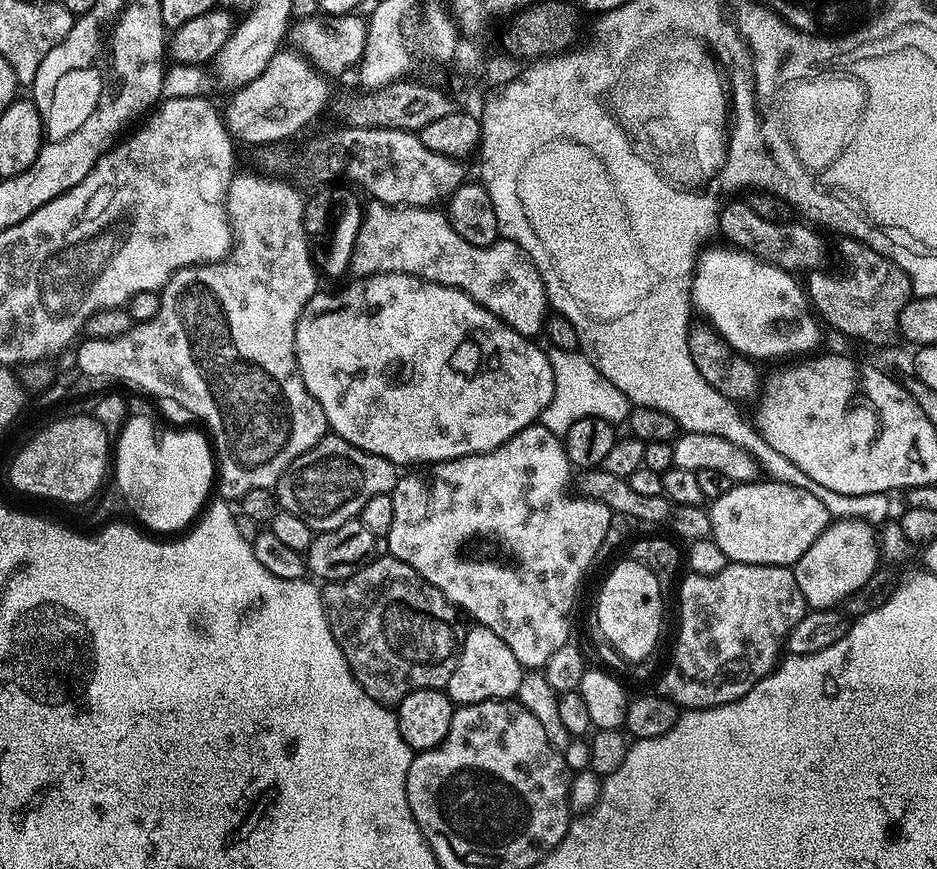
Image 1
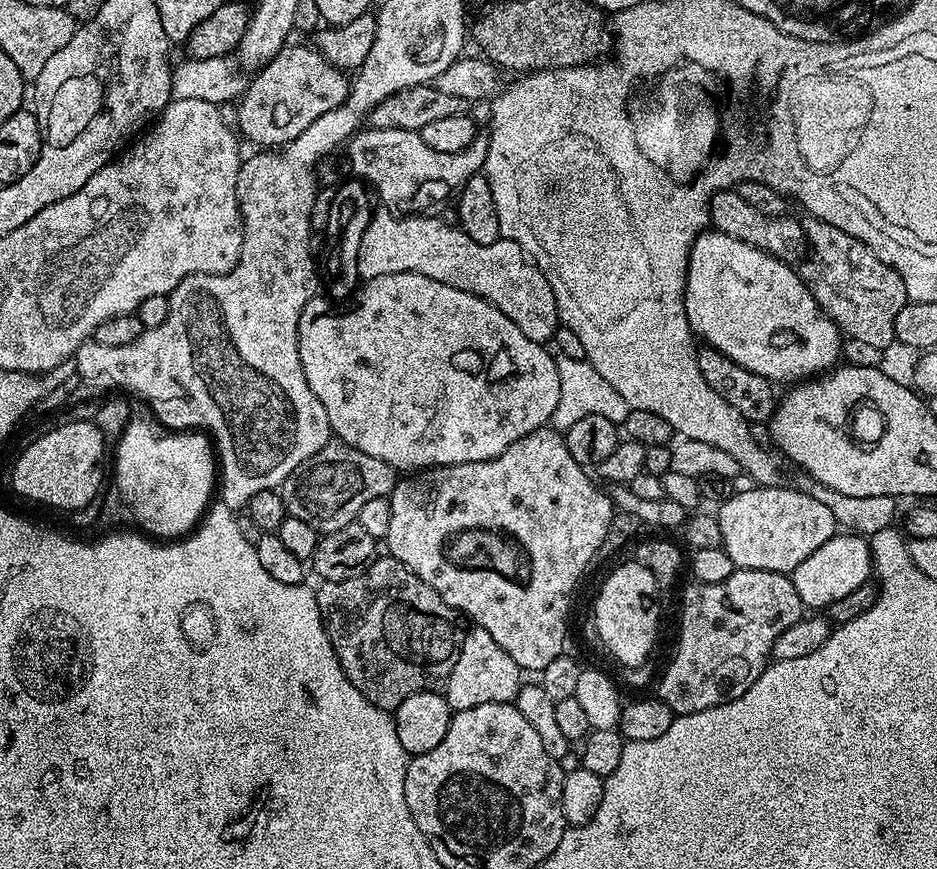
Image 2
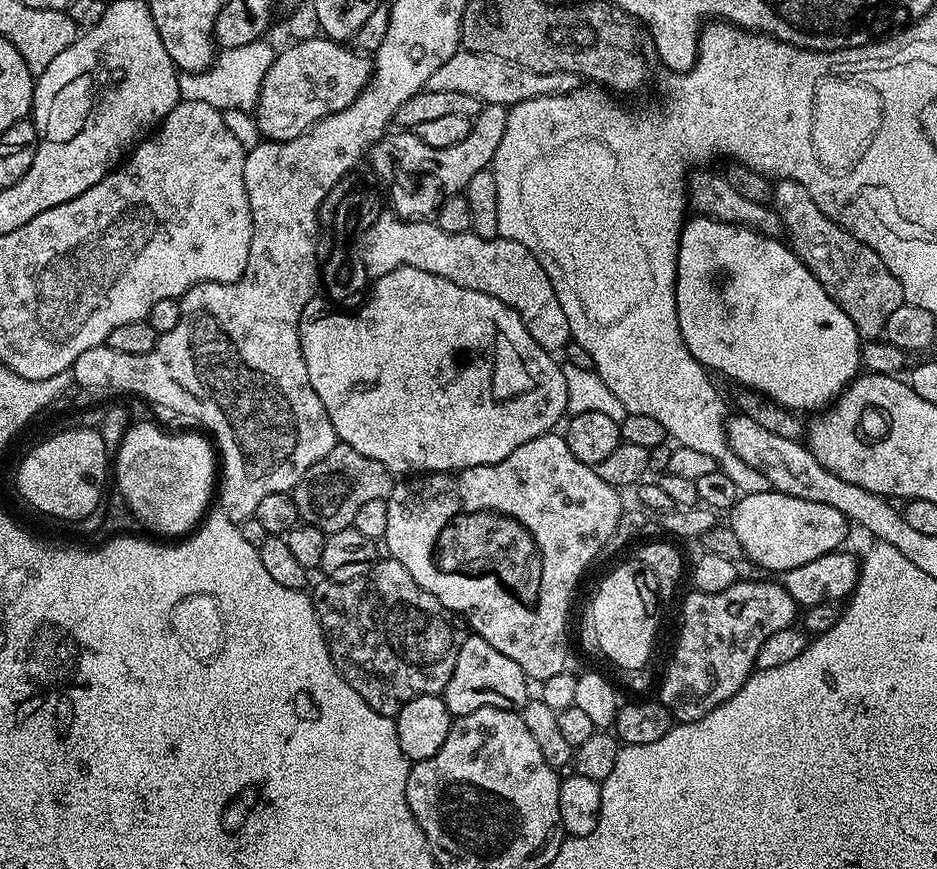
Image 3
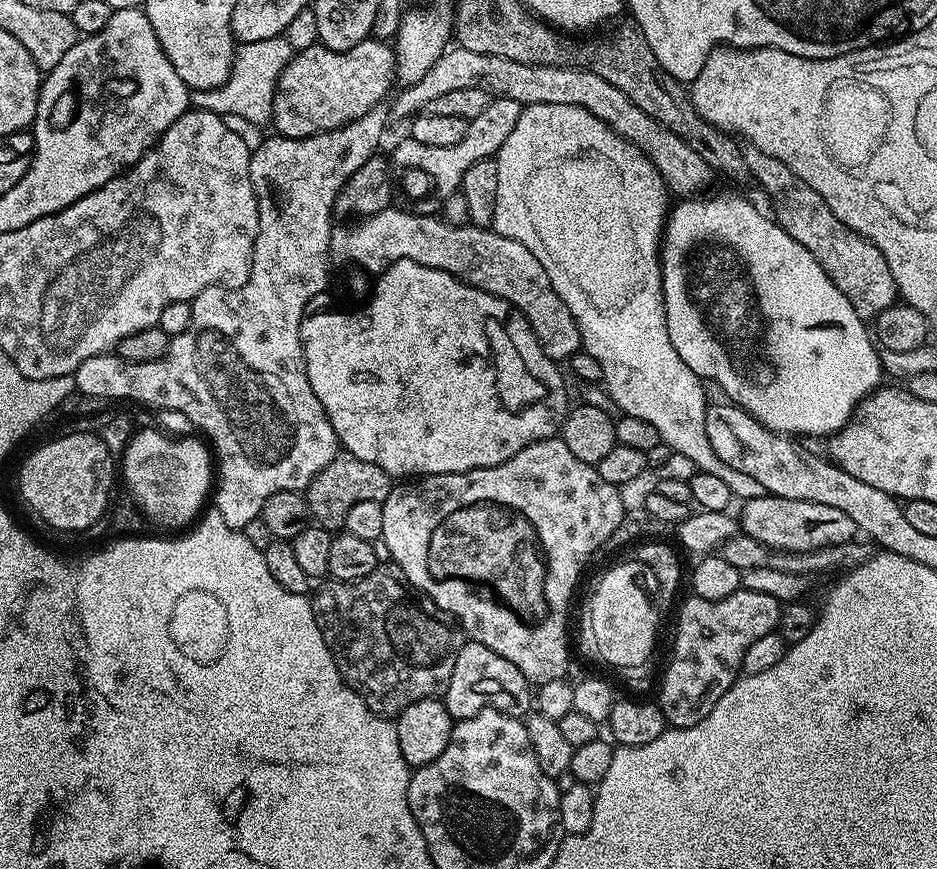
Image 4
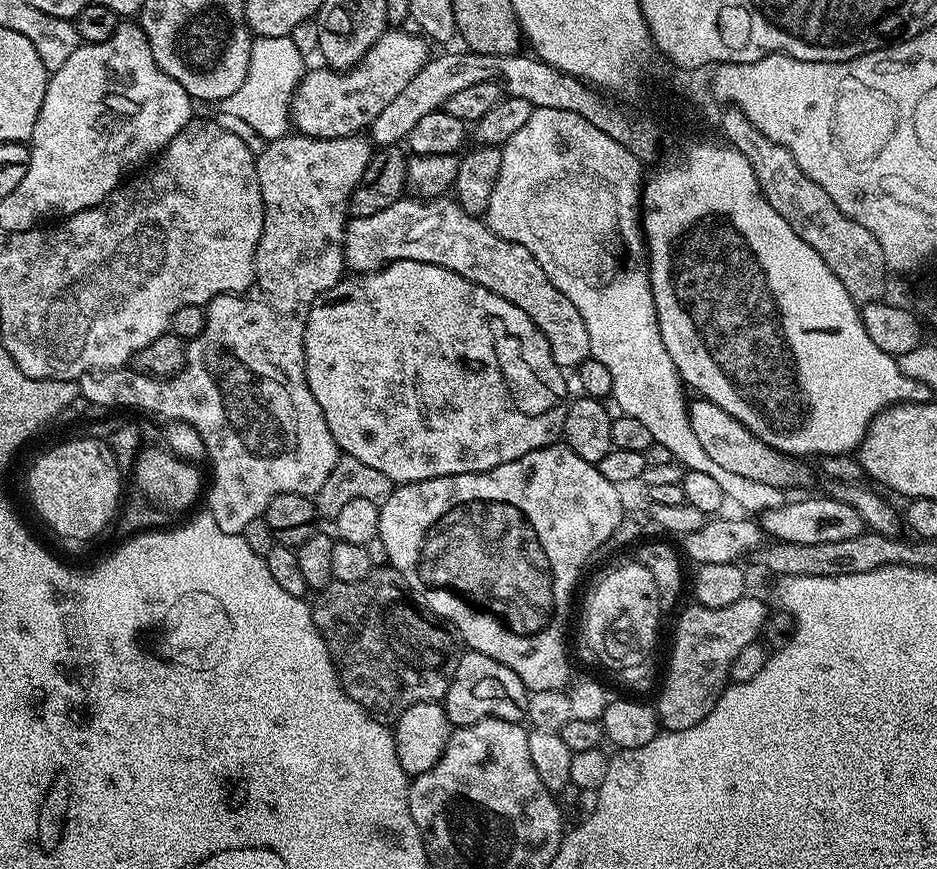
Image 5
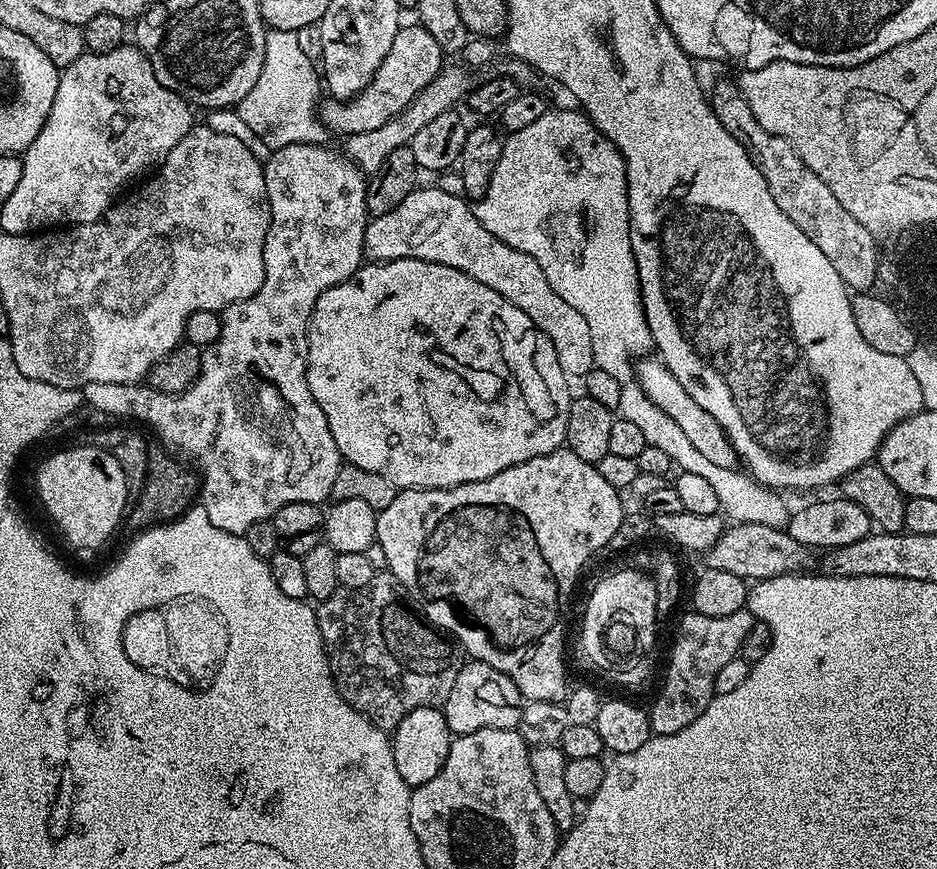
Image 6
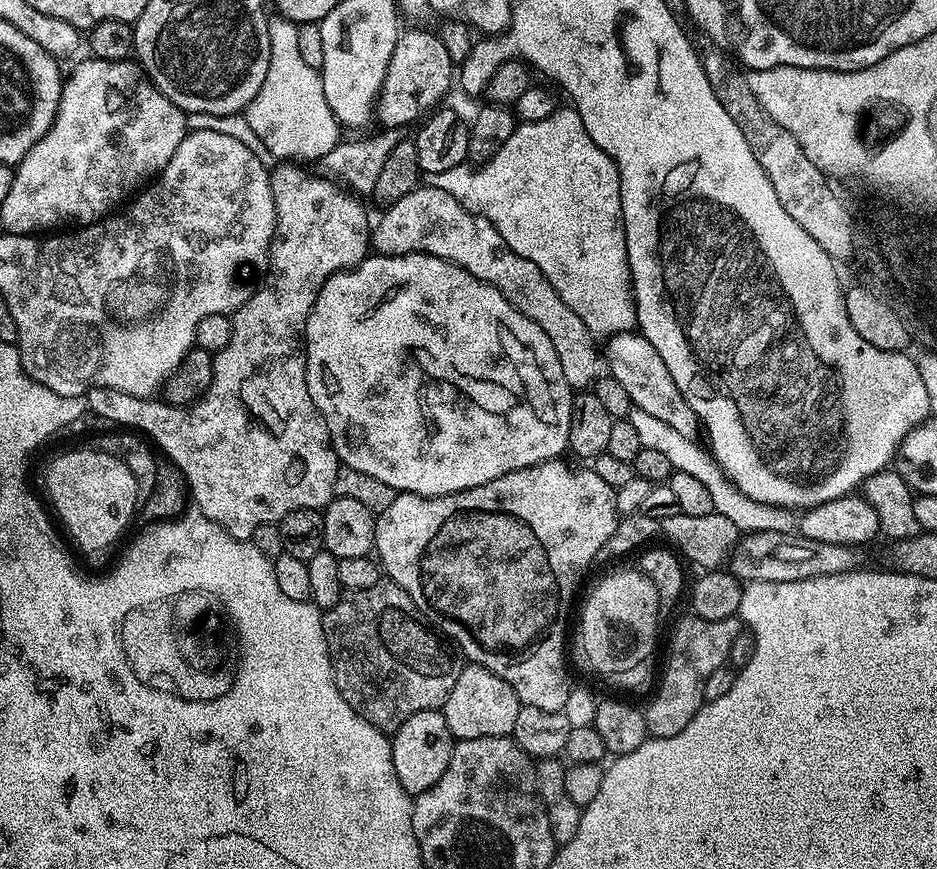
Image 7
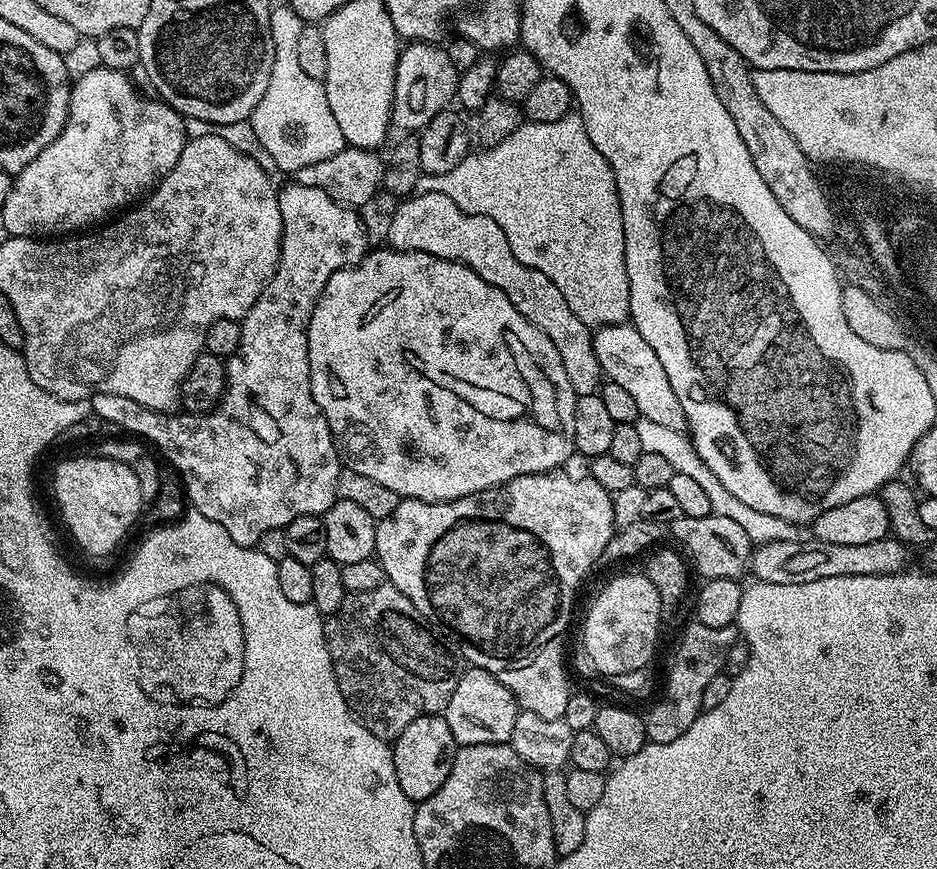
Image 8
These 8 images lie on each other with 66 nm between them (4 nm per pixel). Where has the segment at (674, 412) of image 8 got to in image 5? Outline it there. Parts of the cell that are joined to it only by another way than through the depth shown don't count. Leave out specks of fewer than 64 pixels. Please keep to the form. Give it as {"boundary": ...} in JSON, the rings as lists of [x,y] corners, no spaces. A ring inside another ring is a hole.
{"boundary":[[[703,398],[693,399],[688,406],[688,417],[702,450],[706,450],[706,454],[710,454],[711,460],[718,462],[718,466],[723,466],[734,474],[742,474],[742,478],[750,478],[754,482],[762,482],[766,486],[774,486],[781,490],[800,488],[803,484],[811,482],[812,476],[804,465],[807,463],[766,446],[766,442],[750,434],[750,430],[742,426],[742,422],[726,414],[726,410],[714,406],[714,402]]]}

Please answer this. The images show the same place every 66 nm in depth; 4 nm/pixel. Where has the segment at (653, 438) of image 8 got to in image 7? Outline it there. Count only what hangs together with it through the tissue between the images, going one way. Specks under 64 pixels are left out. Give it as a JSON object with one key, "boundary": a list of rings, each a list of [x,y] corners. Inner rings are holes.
{"boundary":[[[633,407],[626,419],[634,426],[634,430],[638,430],[638,438],[644,448],[658,450],[670,461],[673,470],[694,474],[694,478],[698,478],[698,482],[705,484],[706,490],[710,490],[710,494],[714,494],[714,512],[722,514],[722,518],[730,518],[730,522],[734,522],[734,526],[741,533],[765,532],[766,530],[790,533],[797,531],[798,516],[793,509],[775,508],[772,504],[763,504],[744,494],[742,490],[736,488],[727,473],[720,469],[720,464],[711,451],[704,449],[703,452],[696,440],[678,434],[678,430],[666,426],[666,422],[654,418],[651,414],[646,414],[646,410],[641,408]]]}

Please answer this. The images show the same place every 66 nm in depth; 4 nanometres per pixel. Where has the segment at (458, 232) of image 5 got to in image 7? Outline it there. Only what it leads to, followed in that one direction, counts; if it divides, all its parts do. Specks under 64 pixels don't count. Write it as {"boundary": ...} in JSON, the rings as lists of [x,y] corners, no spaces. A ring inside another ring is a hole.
{"boundary":[[[431,186],[415,188],[406,198],[398,198],[398,202],[387,205],[381,212],[384,213],[380,221],[377,224],[375,221],[370,232],[371,247],[379,255],[425,252],[462,266],[462,270],[474,274],[474,278],[494,286],[518,311],[526,314],[526,318],[538,322],[538,326],[546,330],[546,338],[554,342],[558,362],[562,362],[562,374],[566,374],[566,382],[572,389],[588,390],[595,385],[602,372],[602,356],[596,353],[597,341],[586,322],[558,298],[558,290],[550,286],[546,274],[542,274],[530,258],[522,258],[522,254],[514,254],[514,250],[506,246],[506,238],[494,230],[489,220],[466,210],[462,202],[450,198],[446,190]]]}

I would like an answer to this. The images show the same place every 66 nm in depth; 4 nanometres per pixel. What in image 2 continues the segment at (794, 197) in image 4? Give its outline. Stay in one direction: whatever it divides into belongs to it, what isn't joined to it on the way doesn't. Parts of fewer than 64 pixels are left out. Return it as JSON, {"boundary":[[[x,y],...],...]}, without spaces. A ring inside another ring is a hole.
{"boundary":[[[809,215],[803,217],[802,223],[812,255],[807,261],[806,280],[820,308],[848,340],[870,342],[870,346],[878,346],[881,350],[893,347],[894,318],[898,318],[898,310],[909,303],[900,272],[879,260],[870,246],[838,230],[838,226],[830,226],[817,216]]]}

